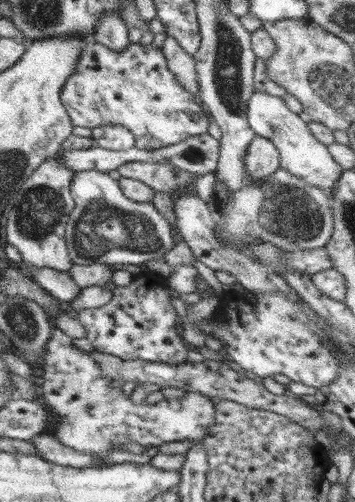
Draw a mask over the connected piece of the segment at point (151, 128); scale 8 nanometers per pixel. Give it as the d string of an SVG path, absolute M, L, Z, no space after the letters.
M86 41L74 70L60 92L61 102L73 126L92 129L101 125L123 125L133 133L135 146L146 151L180 143L208 129L208 114L196 103L194 94L173 77L163 51L152 44L132 43L124 51L117 52L101 43Z

